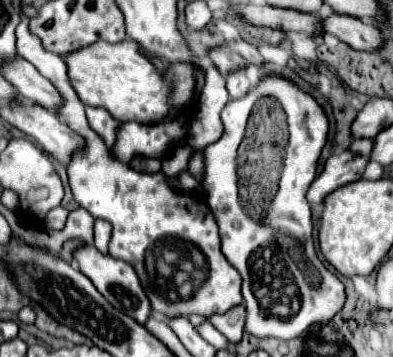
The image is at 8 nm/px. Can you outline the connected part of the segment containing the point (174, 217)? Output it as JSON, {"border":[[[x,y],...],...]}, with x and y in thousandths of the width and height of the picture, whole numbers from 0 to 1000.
{"border":[[[61,48],[41,81],[41,132],[51,160],[76,171],[117,221],[127,221],[153,266],[163,272],[163,300],[153,305],[153,339],[163,339],[183,367],[209,378],[219,389],[214,423],[193,429],[183,440],[183,457],[173,468],[173,496],[178,496],[178,524],[188,541],[188,557],[198,563],[204,580],[214,580],[234,608],[270,613],[290,641],[285,641],[285,669],[280,669],[280,714],[290,725],[316,725],[321,737],[336,742],[346,770],[356,776],[356,793],[387,849],[387,871],[427,888],[448,882],[514,882],[514,888],[539,888],[545,877],[575,877],[580,866],[601,860],[616,849],[616,821],[611,821],[611,765],[575,731],[575,720],[560,703],[560,658],[555,658],[555,630],[529,585],[529,569],[489,541],[473,535],[448,535],[422,513],[417,485],[351,485],[321,457],[290,445],[280,423],[270,417],[265,395],[229,361],[214,317],[214,289],[198,277],[193,255],[183,249],[173,227],[173,182],[163,160],[142,148],[122,148],[97,104],[87,104],[71,87],[71,48]]]}

